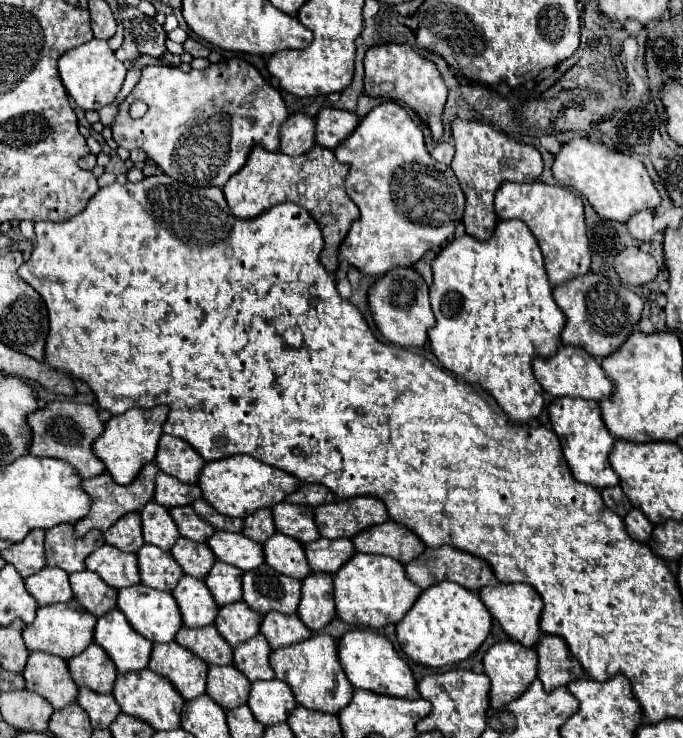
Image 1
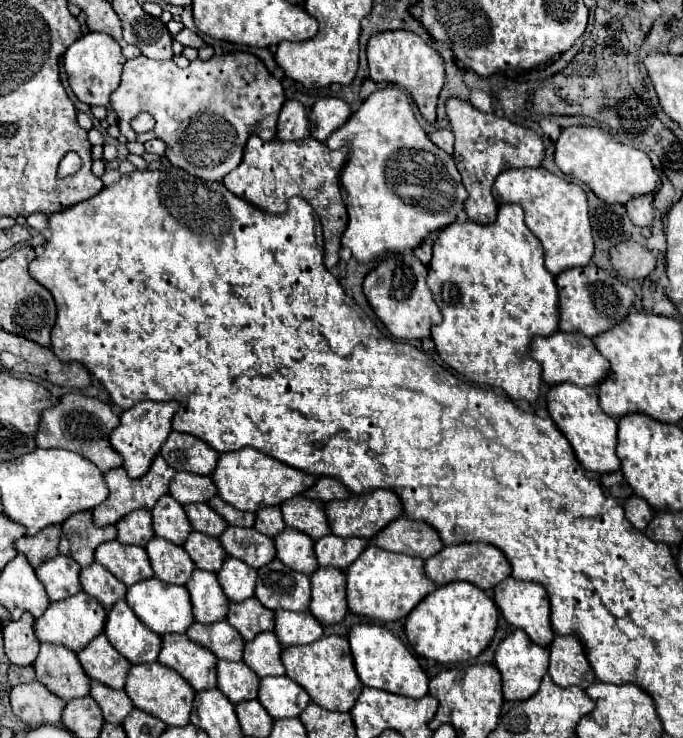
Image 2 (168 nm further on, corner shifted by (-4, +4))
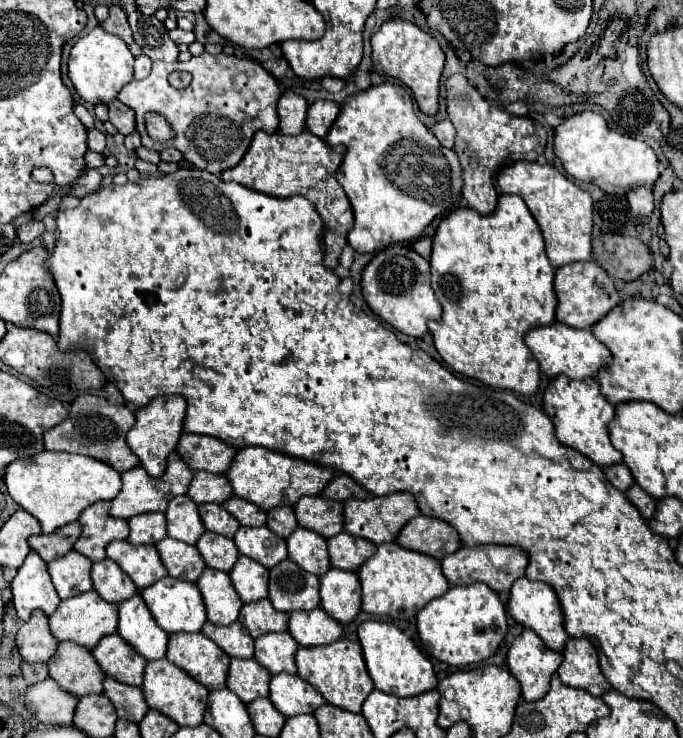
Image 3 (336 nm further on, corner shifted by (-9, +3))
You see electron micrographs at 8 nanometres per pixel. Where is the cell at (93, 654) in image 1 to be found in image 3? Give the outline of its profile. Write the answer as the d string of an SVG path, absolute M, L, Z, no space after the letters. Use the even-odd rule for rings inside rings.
M117 633L103 637L91 653L107 677L133 687L143 683L143 669L147 661L141 659L141 655Z

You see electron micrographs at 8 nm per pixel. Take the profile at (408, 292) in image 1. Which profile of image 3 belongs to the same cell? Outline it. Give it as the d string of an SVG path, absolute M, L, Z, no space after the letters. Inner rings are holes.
M391 245L377 253L363 269L361 287L371 311L405 335L423 337L429 333L429 321L441 321L441 305L431 289L429 263L407 245Z

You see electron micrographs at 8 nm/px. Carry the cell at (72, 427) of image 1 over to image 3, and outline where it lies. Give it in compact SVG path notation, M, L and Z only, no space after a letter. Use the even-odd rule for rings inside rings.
M85 393L85 395L79 395L71 403L69 411L71 411L69 417L61 425L57 425L45 433L45 449L89 455L93 459L99 459L99 461L111 465L119 473L139 465L139 459L131 453L131 449L125 443L125 433L135 423L135 415L125 405L115 407L115 405L109 405L103 397ZM91 423L95 423L95 425L91 425Z

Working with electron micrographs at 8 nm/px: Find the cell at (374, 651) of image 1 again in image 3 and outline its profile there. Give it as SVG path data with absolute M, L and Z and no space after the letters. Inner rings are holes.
M365 621L357 627L357 637L363 647L363 659L367 671L375 683L375 689L395 697L415 697L429 689L435 689L437 677L431 661L415 647L415 643L393 623Z

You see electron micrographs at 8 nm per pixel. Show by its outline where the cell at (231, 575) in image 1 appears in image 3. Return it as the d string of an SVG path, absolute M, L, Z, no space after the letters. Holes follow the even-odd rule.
M241 555L235 567L231 569L229 577L243 603L251 603L251 601L259 601L267 597L269 571L257 561L251 561L249 557Z

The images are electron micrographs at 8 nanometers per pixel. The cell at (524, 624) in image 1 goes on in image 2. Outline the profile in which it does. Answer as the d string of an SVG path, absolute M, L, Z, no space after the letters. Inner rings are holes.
M512 576L502 580L494 588L494 602L502 610L502 616L516 628L524 630L538 646L550 646L554 640L554 630L550 626L550 600L544 586L536 582L518 582Z

